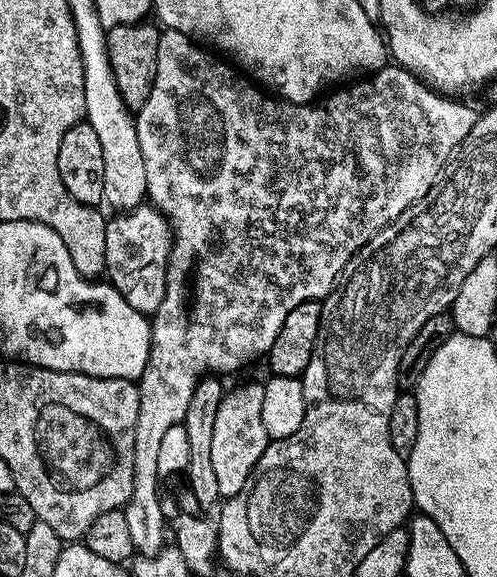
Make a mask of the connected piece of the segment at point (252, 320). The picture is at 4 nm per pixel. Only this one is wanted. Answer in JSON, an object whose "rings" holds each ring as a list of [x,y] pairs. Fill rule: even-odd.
{"rings":[[[164,29],[160,33],[157,44],[157,76],[153,80],[149,100],[145,100],[143,107],[135,114],[135,127],[137,140],[141,143],[141,156],[145,160],[147,198],[150,205],[166,216],[173,237],[167,265],[165,300],[161,300],[161,308],[157,308],[157,312],[151,318],[151,359],[147,361],[145,372],[137,380],[139,415],[133,442],[133,492],[130,502],[122,509],[125,521],[129,523],[129,537],[133,540],[136,555],[154,556],[165,546],[163,541],[165,507],[164,499],[161,497],[161,479],[157,472],[161,436],[170,427],[182,423],[185,412],[189,412],[189,399],[193,396],[193,388],[197,388],[199,379],[212,372],[218,372],[220,375],[231,374],[234,370],[241,369],[250,358],[262,359],[266,356],[273,348],[277,332],[281,332],[281,324],[285,324],[285,316],[289,316],[289,312],[293,312],[297,304],[326,298],[335,289],[345,264],[349,264],[349,260],[356,252],[378,230],[385,228],[390,222],[395,222],[397,216],[405,212],[405,208],[409,208],[414,202],[420,202],[435,189],[444,173],[443,165],[447,161],[447,165],[452,161],[453,155],[458,151],[459,143],[465,140],[465,136],[469,136],[473,124],[479,119],[478,109],[474,110],[463,102],[455,102],[459,100],[454,97],[444,96],[432,90],[410,70],[404,70],[398,64],[388,64],[382,70],[376,70],[364,78],[367,78],[364,82],[352,81],[347,84],[352,86],[347,86],[344,90],[336,89],[331,92],[336,94],[328,93],[322,100],[302,106],[284,102],[264,92],[254,81],[237,72],[234,65],[208,52],[202,45],[192,42],[181,32]]]}

